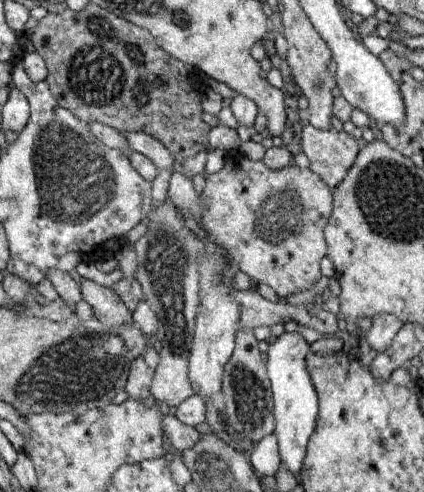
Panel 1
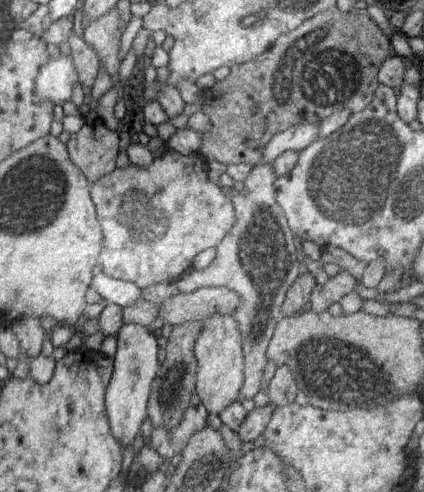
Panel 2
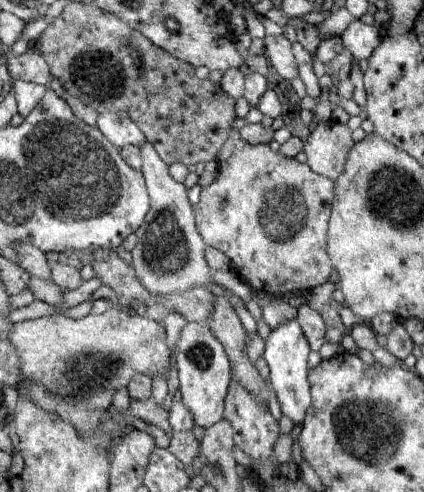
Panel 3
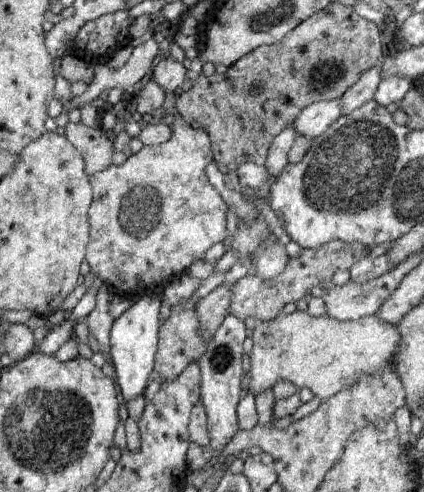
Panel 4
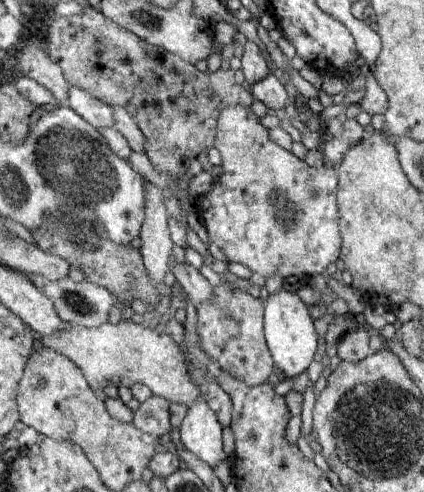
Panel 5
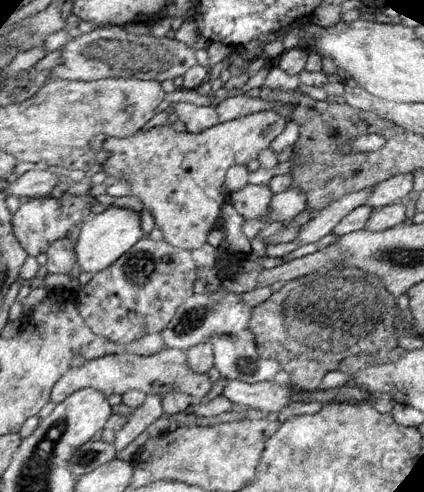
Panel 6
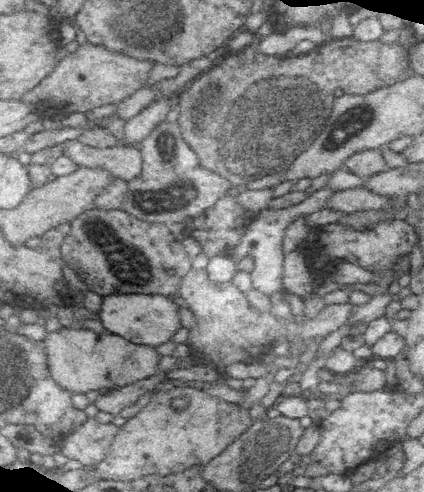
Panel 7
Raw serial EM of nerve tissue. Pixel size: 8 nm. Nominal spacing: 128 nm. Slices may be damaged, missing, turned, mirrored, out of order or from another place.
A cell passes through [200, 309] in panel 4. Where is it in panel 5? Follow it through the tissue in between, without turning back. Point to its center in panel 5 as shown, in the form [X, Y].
[196, 287]

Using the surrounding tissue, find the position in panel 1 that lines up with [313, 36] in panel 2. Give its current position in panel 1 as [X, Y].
[113, 34]

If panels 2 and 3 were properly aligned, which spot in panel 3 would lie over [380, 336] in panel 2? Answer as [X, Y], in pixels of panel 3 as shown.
[40, 337]

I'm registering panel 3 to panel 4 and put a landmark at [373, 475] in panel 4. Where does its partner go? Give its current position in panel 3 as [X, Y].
[50, 475]

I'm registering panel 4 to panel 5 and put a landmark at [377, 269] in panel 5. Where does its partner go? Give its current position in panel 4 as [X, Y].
[46, 269]

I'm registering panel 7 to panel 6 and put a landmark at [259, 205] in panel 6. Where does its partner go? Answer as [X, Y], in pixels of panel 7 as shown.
[280, 254]

